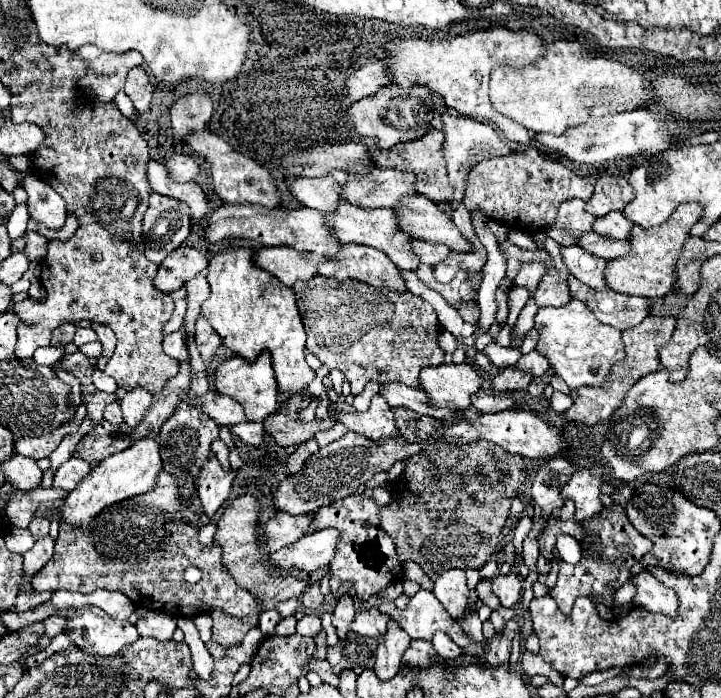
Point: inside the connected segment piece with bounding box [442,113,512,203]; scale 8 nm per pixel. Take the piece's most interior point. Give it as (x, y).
(468, 142)

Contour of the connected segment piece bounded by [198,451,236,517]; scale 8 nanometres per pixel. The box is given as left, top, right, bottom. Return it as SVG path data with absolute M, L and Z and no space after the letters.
M210 451L204 469L200 469L200 481L198 481L198 495L206 515L212 517L228 499L234 477L236 477L236 469L224 471L216 455Z

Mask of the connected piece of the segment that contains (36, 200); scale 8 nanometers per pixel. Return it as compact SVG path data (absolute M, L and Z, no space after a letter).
M28 173L26 179L22 181L22 187L28 193L30 219L52 231L60 231L66 223L64 199L36 173Z

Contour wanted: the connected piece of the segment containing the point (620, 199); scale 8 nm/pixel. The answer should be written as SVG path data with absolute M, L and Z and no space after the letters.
M604 175L596 181L596 191L586 203L586 211L604 217L608 211L622 211L634 197L632 185L624 177L614 177L614 175Z

